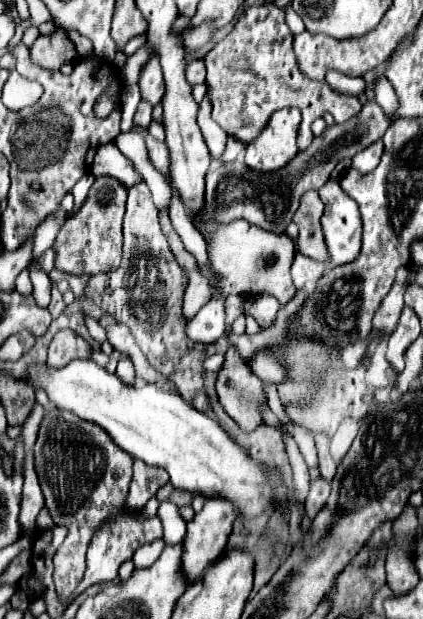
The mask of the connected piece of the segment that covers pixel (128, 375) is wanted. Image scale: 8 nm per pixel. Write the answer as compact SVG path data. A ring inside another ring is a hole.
M121 358L121 360L119 360L119 366L117 366L117 374L119 374L127 384L133 384L133 380L135 380L133 362L131 362L129 358Z

